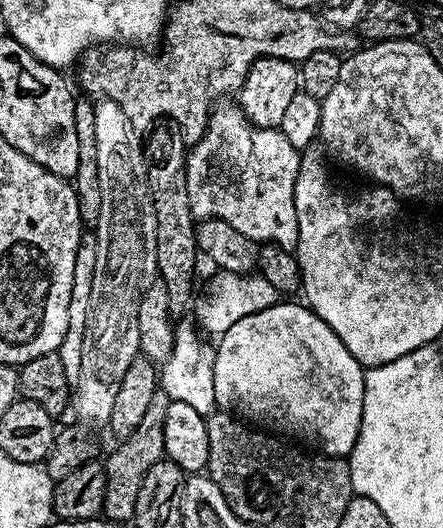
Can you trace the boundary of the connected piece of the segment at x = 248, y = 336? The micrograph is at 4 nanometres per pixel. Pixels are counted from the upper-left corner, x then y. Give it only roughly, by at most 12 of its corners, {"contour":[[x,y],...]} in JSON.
{"contour":[[306,303],[218,337],[216,405],[350,457],[365,369]]}

